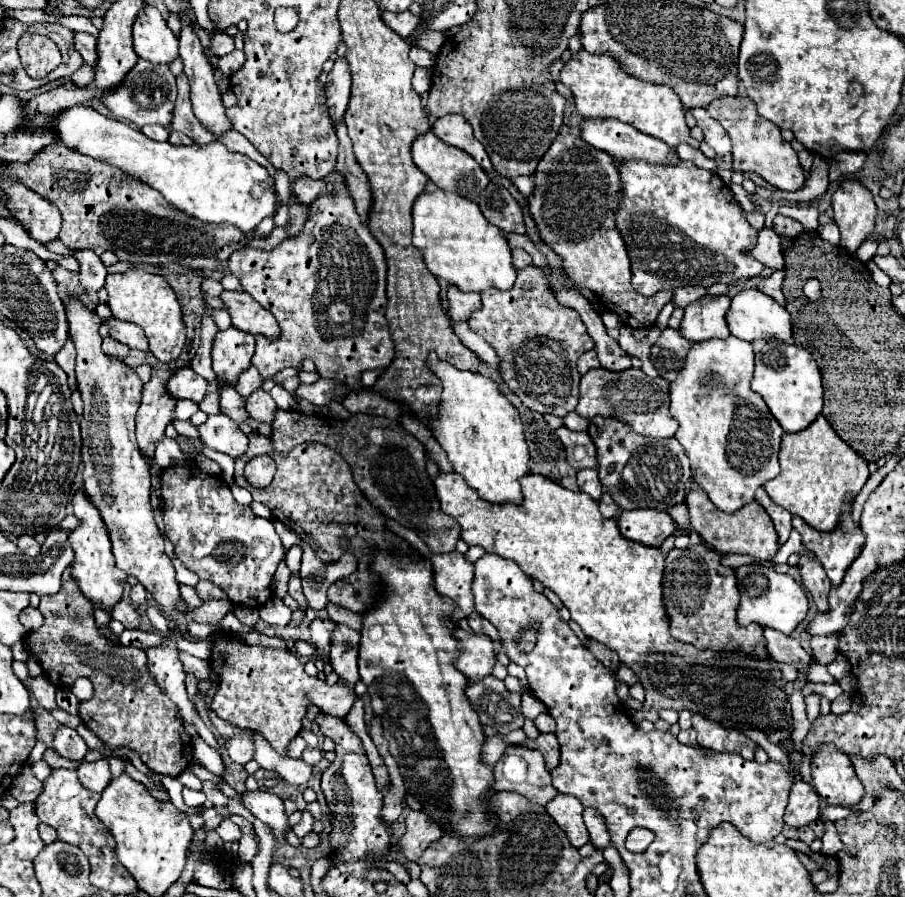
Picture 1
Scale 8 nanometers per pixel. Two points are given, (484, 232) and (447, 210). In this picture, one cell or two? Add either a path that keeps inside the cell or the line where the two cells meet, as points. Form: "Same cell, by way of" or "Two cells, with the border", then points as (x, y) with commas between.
Same cell, by way of (465, 224)

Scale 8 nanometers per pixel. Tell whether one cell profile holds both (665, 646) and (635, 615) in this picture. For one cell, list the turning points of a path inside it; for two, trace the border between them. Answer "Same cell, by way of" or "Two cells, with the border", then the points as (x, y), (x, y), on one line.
Same cell, by way of (653, 648)

